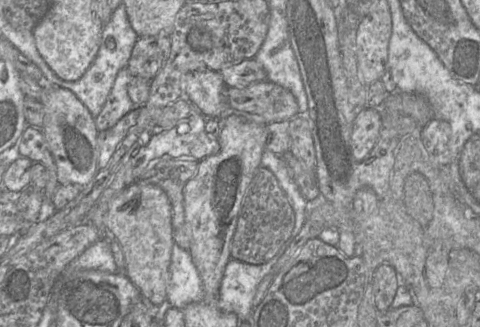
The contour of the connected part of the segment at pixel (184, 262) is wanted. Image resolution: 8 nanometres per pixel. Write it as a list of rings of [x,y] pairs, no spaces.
[[[173,244],[170,276],[167,284],[167,299],[171,306],[184,309],[187,305],[200,302],[204,289],[199,272],[189,251]]]

